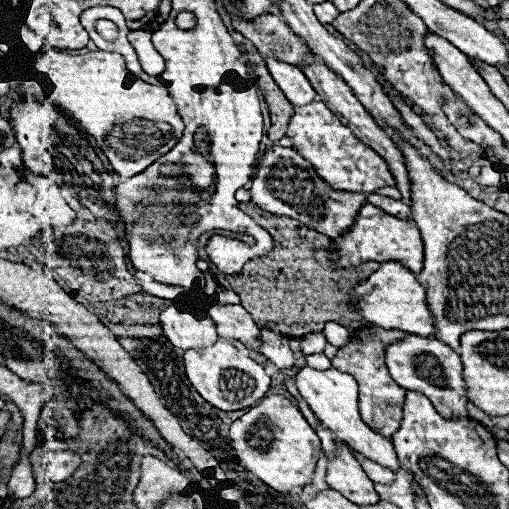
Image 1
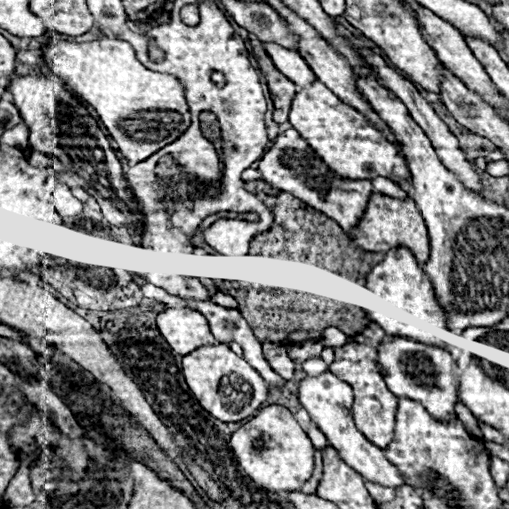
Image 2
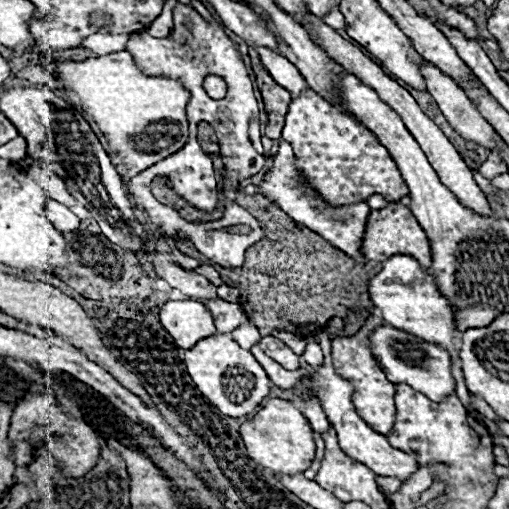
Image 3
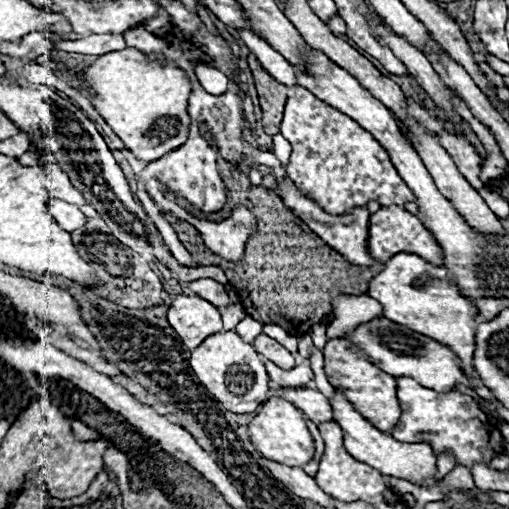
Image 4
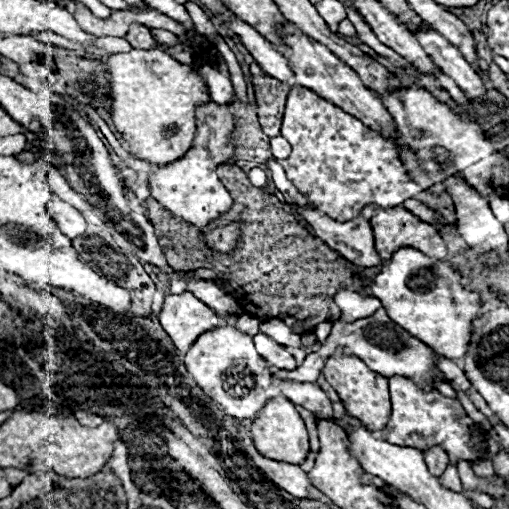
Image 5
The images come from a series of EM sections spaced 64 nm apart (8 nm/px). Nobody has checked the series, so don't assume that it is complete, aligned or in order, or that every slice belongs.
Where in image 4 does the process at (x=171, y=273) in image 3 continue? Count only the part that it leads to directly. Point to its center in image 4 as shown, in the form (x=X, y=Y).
(x=208, y=289)

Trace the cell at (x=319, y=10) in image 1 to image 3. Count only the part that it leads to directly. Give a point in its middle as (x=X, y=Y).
(x=334, y=19)

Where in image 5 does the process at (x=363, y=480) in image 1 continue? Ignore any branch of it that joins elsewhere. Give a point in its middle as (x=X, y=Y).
(x=337, y=474)

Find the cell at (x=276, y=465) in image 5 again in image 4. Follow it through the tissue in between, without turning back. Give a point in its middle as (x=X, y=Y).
(x=296, y=480)

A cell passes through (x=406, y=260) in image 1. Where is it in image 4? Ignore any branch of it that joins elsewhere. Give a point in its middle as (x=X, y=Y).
(x=393, y=231)

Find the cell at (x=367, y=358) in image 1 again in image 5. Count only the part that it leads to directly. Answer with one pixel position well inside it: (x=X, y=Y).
(x=367, y=395)

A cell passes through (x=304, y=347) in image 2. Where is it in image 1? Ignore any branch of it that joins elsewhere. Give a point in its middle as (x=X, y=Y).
(x=312, y=344)

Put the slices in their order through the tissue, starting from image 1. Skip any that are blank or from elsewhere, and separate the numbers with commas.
1, 2, 3, 4, 5

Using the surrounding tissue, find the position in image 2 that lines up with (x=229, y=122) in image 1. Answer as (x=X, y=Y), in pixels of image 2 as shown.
(x=233, y=110)

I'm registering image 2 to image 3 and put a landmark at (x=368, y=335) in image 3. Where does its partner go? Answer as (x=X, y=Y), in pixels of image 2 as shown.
(x=366, y=341)

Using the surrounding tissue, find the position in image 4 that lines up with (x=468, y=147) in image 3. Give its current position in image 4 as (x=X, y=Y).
(x=462, y=150)

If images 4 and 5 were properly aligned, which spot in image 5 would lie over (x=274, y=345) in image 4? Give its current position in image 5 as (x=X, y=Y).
(x=277, y=346)

